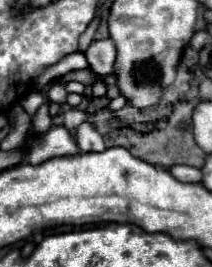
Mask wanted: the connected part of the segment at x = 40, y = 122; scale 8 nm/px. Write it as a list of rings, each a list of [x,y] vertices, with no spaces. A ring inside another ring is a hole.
[[[46,101],[46,103],[40,105],[40,109],[38,109],[36,115],[34,115],[34,127],[32,127],[32,133],[34,133],[34,135],[40,135],[40,133],[48,131],[50,125],[52,125],[52,119],[50,119],[50,115],[48,115],[48,101]]]

